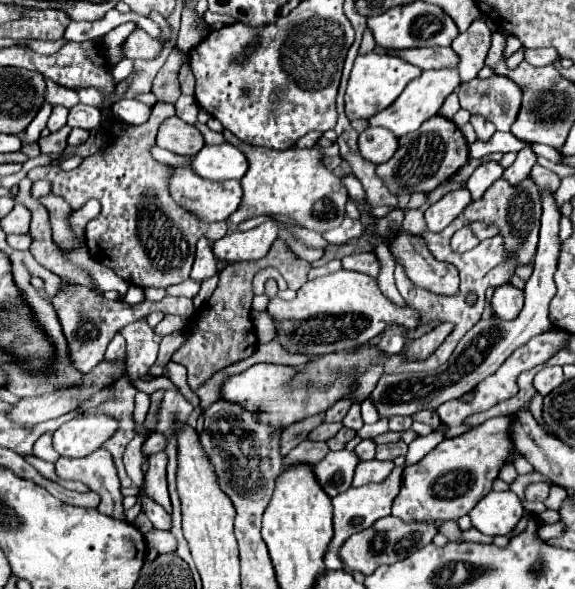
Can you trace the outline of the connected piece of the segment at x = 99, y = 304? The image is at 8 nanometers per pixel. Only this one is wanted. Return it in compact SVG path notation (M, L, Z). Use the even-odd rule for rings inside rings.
M62 280L58 294L52 298L52 304L58 312L60 324L64 328L64 334L68 338L68 346L70 346L70 356L72 362L78 370L82 372L90 372L92 368L96 368L102 360L104 360L104 352L108 342L114 338L114 334L118 330L122 330L126 324L136 322L152 312L164 312L164 314L178 314L178 316L190 316L194 312L194 304L190 298L174 298L174 296L166 296L162 302L140 302L140 304L126 304L124 300L106 300L98 290L94 288L86 288L80 284L70 284L66 280Z

